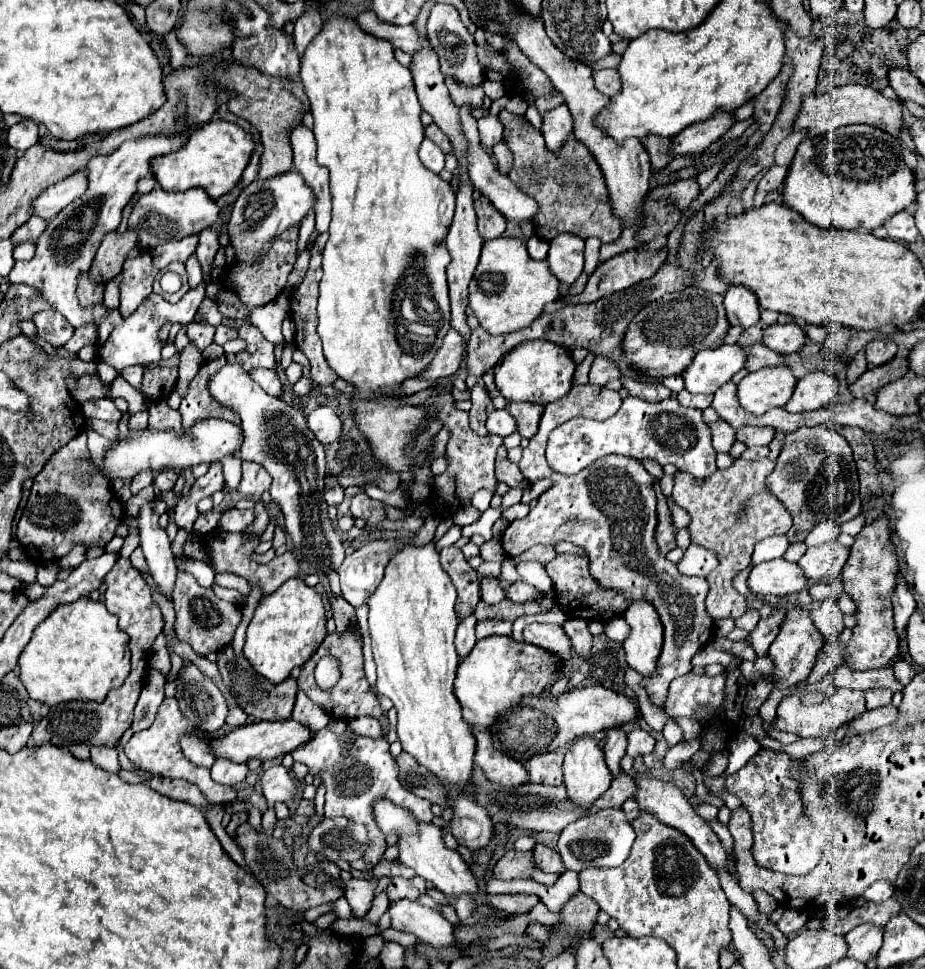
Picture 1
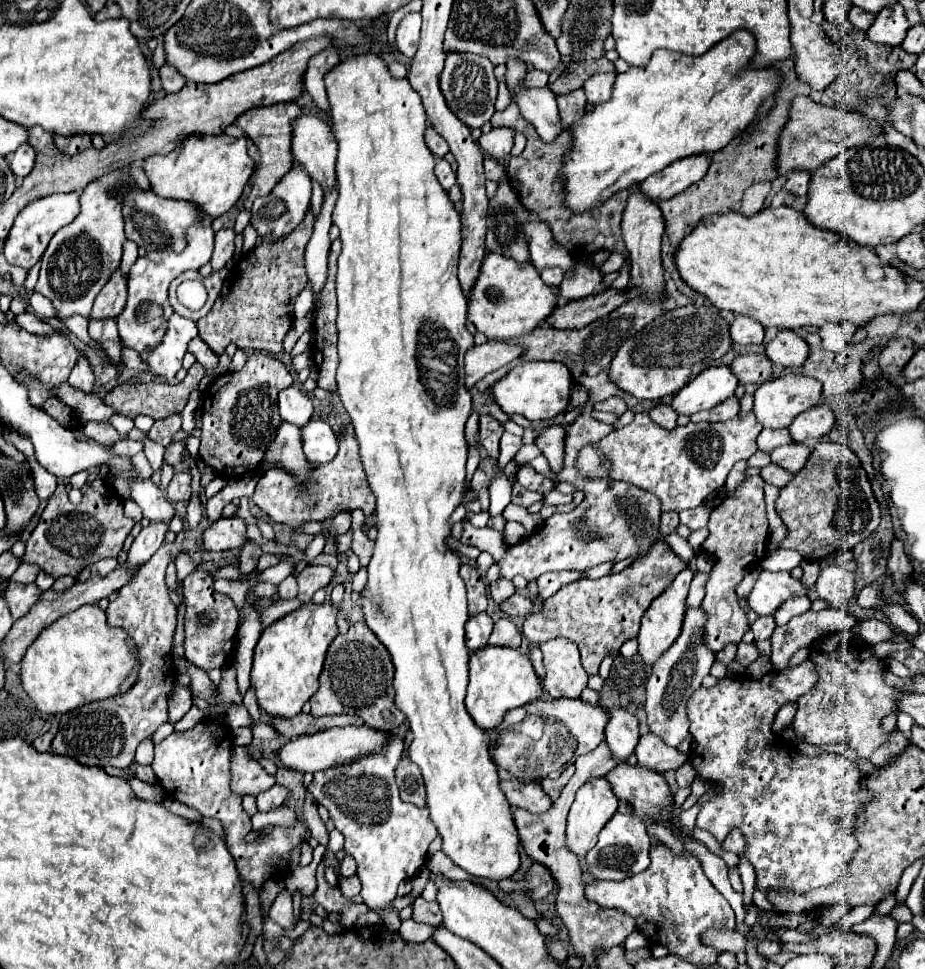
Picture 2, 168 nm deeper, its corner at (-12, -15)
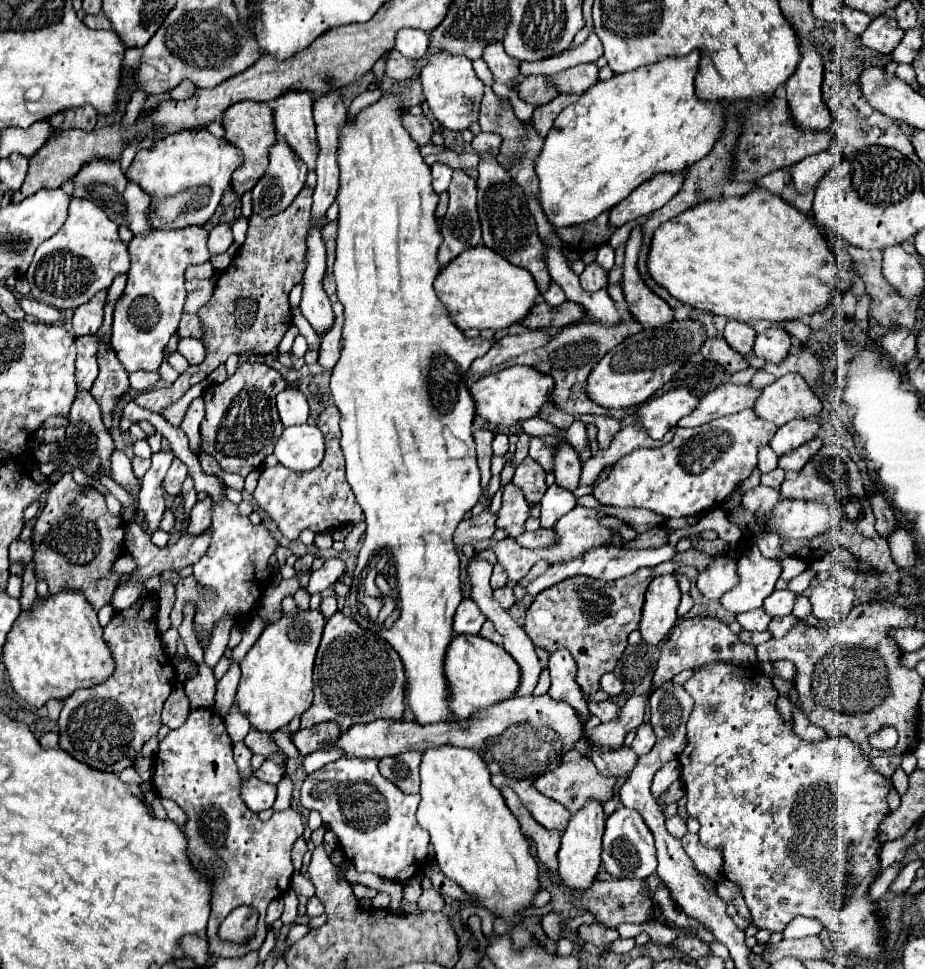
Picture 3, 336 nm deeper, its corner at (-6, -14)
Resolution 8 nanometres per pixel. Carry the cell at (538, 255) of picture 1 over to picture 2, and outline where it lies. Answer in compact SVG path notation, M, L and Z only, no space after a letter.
M547 267L541 271L541 279L547 283L547 285L559 285L561 279L563 279L563 271L559 267Z

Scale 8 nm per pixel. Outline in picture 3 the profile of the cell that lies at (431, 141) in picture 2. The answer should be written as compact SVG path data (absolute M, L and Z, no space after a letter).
M405 112L403 118L401 118L401 122L403 122L403 128L409 132L409 136L417 144L427 144L431 140L433 126L431 126L429 118L425 118L423 114L421 116L411 116L409 112Z

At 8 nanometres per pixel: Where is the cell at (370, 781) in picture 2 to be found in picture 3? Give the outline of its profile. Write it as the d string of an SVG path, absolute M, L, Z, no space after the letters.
M343 756L307 774L299 800L303 808L321 814L357 872L373 872L387 880L407 882L423 868L423 862L427 864L429 832L415 820L419 796L407 796L393 782L385 780L377 770L377 760Z

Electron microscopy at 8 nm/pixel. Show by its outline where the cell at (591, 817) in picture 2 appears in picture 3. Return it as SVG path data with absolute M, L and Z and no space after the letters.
M587 802L577 814L573 814L569 822L569 830L565 830L561 848L559 848L559 880L575 892L585 892L589 886L593 886L599 866L601 866L601 836L605 830L605 814L603 806L599 802Z

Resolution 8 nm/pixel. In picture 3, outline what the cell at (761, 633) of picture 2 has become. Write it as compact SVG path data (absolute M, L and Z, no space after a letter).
M757 608L757 610L749 610L749 612L743 612L743 614L737 614L737 622L741 624L743 630L765 630L771 622L771 616L765 614L763 608Z

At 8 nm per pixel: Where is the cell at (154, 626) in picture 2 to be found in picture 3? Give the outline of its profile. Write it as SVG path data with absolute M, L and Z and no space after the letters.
M141 598L129 610L117 612L103 630L103 640L115 660L111 678L99 686L77 690L65 698L59 716L59 746L75 760L119 774L131 768L143 744L161 728L161 708L175 686L175 666L167 658L157 632L157 600Z

